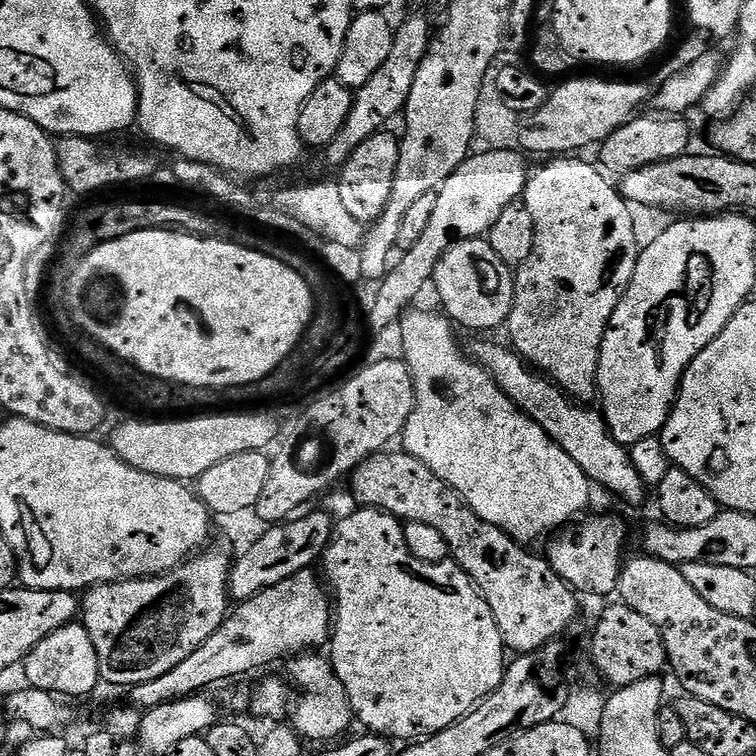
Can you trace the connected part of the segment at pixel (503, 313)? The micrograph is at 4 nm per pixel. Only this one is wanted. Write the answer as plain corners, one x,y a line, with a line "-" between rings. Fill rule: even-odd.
487,239
461,240
452,245
438,262
434,277
434,289
444,303
443,311
449,321
473,328
476,334
484,334
487,328
503,329
512,312
516,293
513,269
501,262
-
457,320
457,321
456,321

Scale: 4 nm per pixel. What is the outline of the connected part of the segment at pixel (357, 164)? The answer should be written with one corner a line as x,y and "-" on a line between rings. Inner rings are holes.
385,130
366,138
366,142
362,142
362,146
358,146
354,154
350,154
350,158
338,172
342,206
346,206
346,211
365,226
371,226
386,210
386,202
390,202
390,190
394,190
394,170
398,170
400,161
400,142
390,133
391,131

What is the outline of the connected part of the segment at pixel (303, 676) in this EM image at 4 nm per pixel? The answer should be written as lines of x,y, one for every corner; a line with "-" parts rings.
301,654
295,658
289,659
287,679
300,691
300,705
295,705
294,716
296,712
296,721
294,727
305,741
308,740
328,740
324,742
336,742
341,739
340,736
347,730
351,724
354,724
354,713
350,706
350,698
346,694
346,686
342,686
342,682
338,678
338,674
332,668
331,659
324,654

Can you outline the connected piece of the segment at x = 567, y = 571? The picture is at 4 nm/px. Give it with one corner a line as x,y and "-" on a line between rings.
591,516
584,518
589,520
581,519
575,526
565,527
546,551
546,559
569,588
577,593
593,592
596,596
608,596
612,592
613,595
620,583
620,572
626,560
624,543
628,540
628,532
616,516

